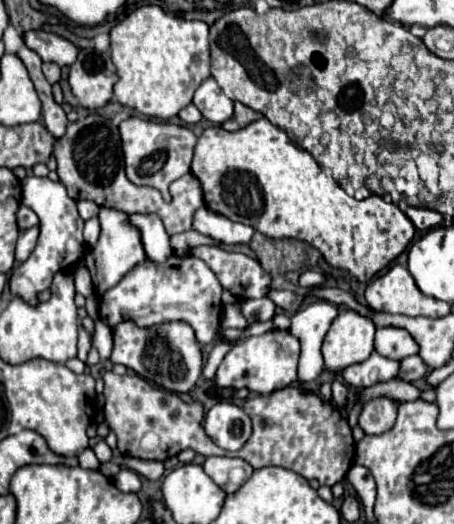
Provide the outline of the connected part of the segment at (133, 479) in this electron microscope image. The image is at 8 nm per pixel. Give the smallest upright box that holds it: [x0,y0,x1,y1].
[114,467,142,493]

